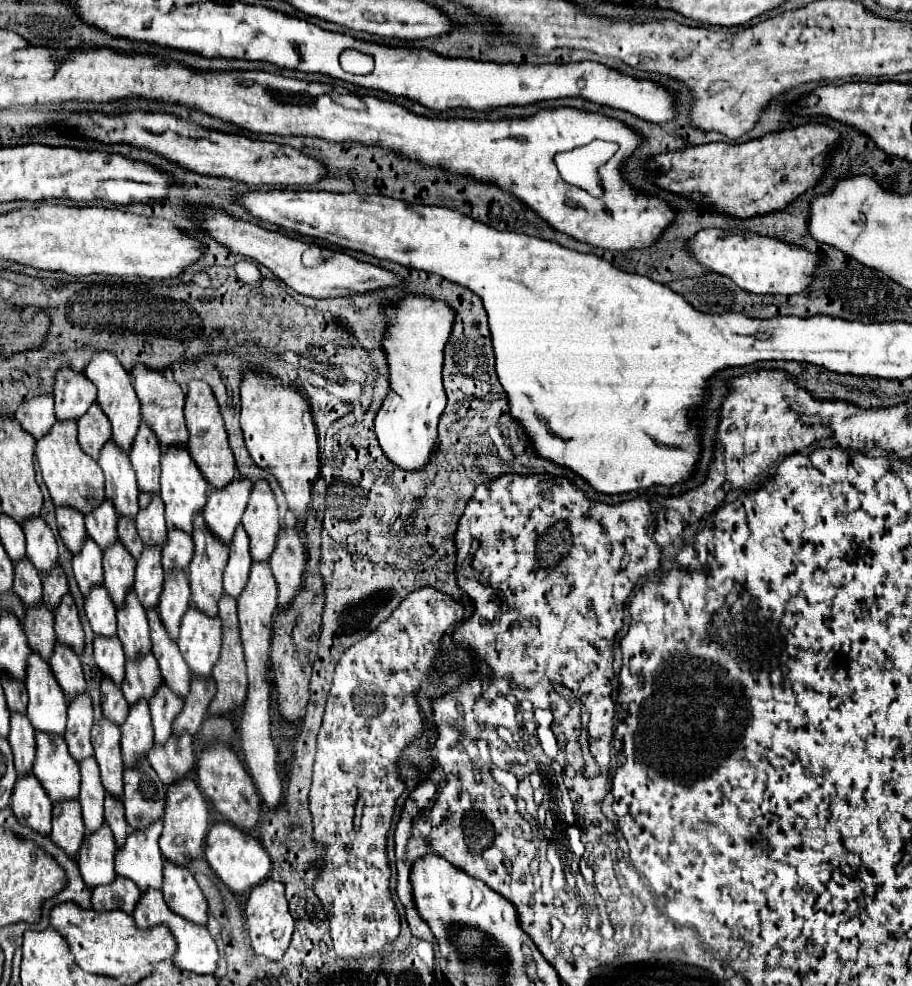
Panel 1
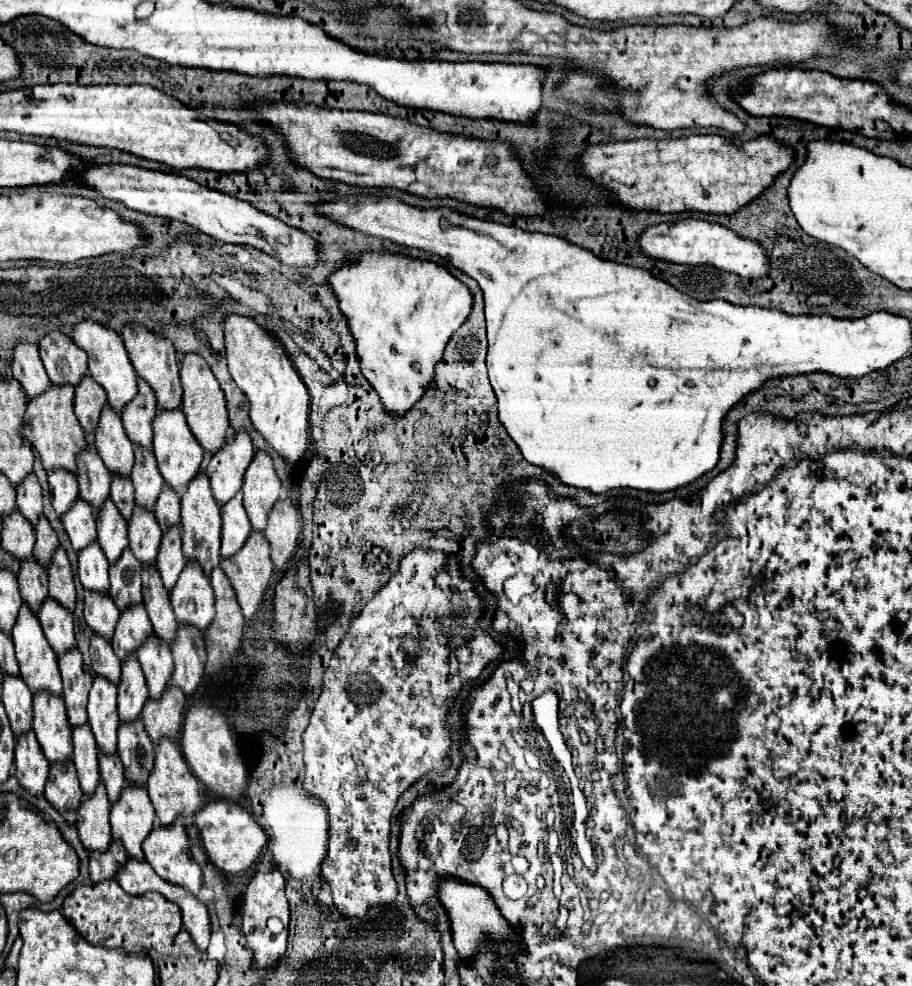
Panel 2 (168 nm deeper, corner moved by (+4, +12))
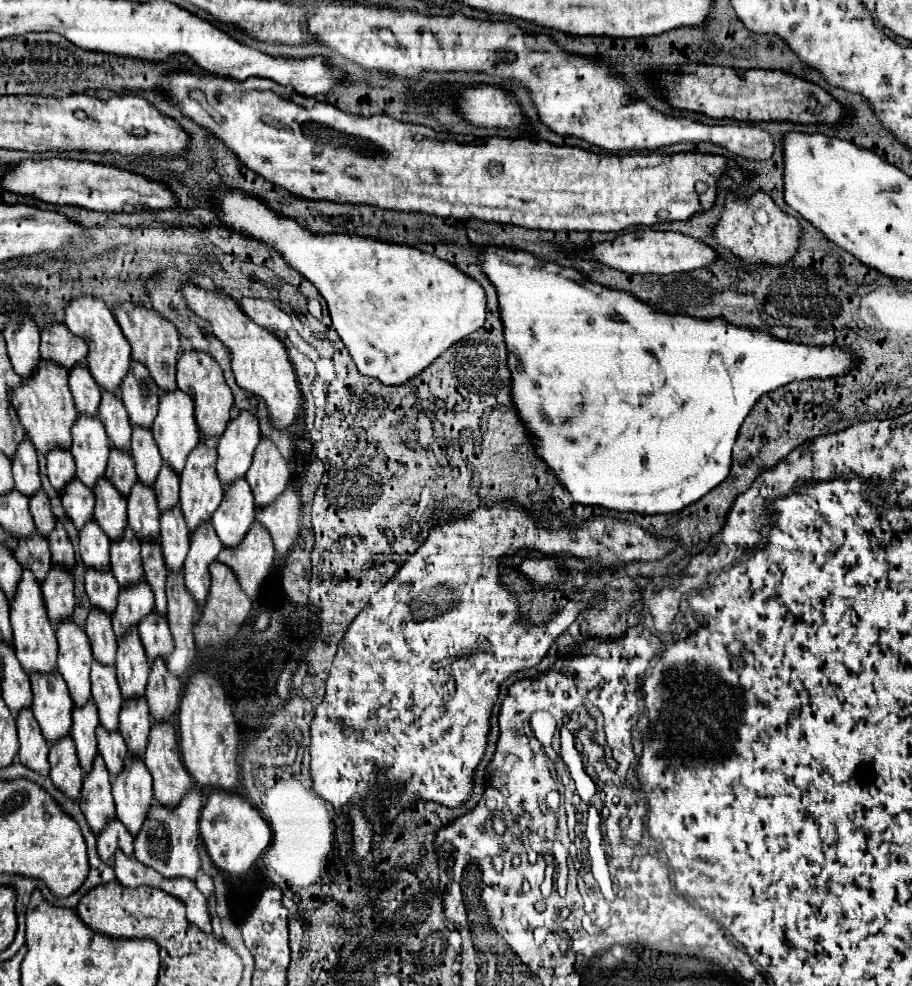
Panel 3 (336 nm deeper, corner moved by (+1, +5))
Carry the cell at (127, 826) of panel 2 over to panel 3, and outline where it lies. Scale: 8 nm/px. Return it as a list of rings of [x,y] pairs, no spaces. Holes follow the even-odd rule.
[[[126,757],[124,771],[112,779],[116,819],[136,837],[152,807],[152,775],[140,757]]]

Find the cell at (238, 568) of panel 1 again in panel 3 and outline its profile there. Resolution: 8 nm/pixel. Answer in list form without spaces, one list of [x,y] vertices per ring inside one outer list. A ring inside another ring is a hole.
[[[238,479],[224,491],[224,499],[212,515],[212,525],[224,547],[240,543],[254,523],[254,497],[246,479]]]

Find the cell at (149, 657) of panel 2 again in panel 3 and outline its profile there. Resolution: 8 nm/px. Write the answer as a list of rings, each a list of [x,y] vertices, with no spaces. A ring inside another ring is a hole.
[[[150,613],[148,617],[144,617],[144,621],[140,621],[138,633],[146,649],[148,665],[152,665],[156,659],[166,659],[172,653],[174,641],[172,641],[166,617],[158,613]]]

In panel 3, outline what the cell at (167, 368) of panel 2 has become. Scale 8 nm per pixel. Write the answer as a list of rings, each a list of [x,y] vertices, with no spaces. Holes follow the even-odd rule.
[[[122,303],[116,307],[116,321],[122,327],[122,333],[126,335],[128,343],[132,345],[132,359],[144,363],[150,371],[150,377],[156,381],[156,385],[162,391],[176,391],[176,363],[180,355],[180,335],[176,327],[168,321],[162,319],[158,313],[148,311],[146,307],[132,305],[132,303]]]

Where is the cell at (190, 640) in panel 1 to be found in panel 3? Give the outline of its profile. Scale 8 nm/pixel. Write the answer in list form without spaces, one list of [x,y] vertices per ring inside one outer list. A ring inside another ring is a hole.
[[[212,523],[200,525],[196,533],[190,537],[190,551],[184,561],[184,585],[192,599],[202,607],[208,597],[210,589],[210,573],[208,565],[216,559],[216,555],[222,551],[222,543],[216,537],[216,531],[212,529]]]

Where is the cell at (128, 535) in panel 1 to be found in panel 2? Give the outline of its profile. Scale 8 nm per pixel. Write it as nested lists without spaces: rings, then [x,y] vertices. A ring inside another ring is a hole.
[[[113,474],[111,480],[111,500],[119,508],[119,512],[129,520],[131,510],[135,506],[135,494],[133,494],[133,484],[129,478],[121,478],[119,474]]]

